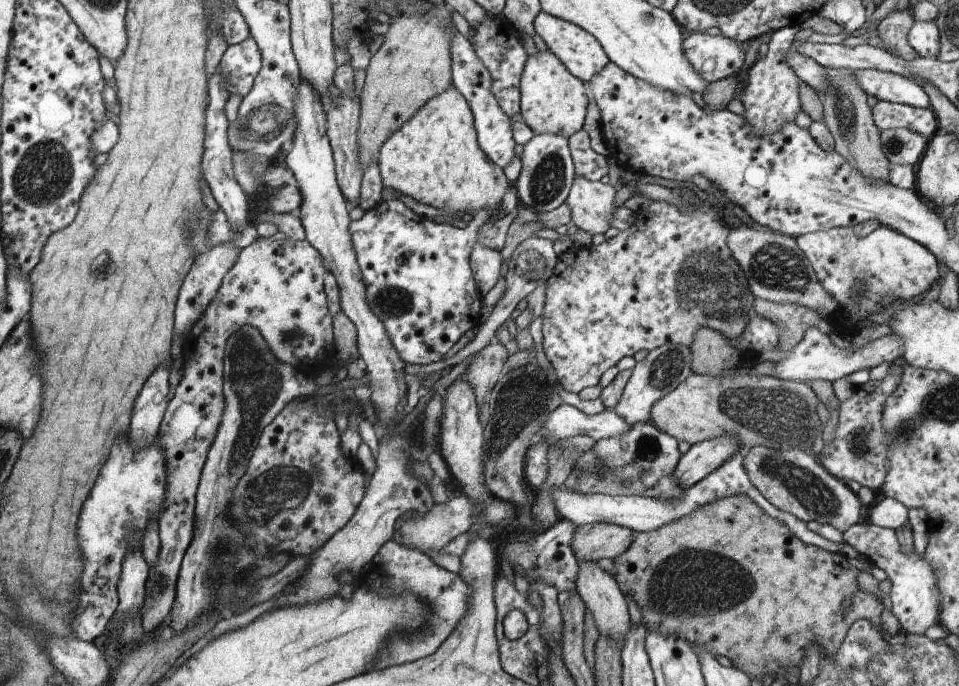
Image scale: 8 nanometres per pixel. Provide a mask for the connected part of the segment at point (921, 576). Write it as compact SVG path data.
M870 522L856 523L843 532L843 539L874 566L882 568L890 578L892 612L902 625L903 632L924 635L929 626L939 624L940 599L931 564L924 558L918 558L914 550L903 553L894 530Z

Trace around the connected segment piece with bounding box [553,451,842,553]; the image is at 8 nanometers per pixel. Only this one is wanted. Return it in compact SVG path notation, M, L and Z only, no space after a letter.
M736 451L728 457L716 470L705 476L700 482L681 492L675 499L657 499L652 497L640 496L612 496L612 495L583 495L568 491L560 486L554 491L554 504L560 518L568 519L577 525L591 525L594 523L610 523L611 525L621 526L633 532L652 532L664 525L680 520L681 518L692 515L697 509L707 504L733 497L734 495L744 495L750 497L769 517L776 519L784 525L798 540L805 545L817 546L826 549L827 552L840 553L842 545L825 539L821 535L810 531L797 516L778 510L764 498L758 489L751 483L747 470L744 468L744 452Z

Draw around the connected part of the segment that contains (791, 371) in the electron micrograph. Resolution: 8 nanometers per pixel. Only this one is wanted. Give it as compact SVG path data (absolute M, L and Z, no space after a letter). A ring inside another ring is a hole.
M810 327L802 337L802 340L792 349L792 353L788 352L786 358L776 363L775 374L773 376L785 381L800 381L806 382L808 380L830 380L834 382L837 378L844 378L856 371L863 371L864 369L869 370L875 366L880 366L884 362L892 364L896 358L903 356L903 344L898 342L898 336L896 333L890 333L883 336L881 339L867 342L861 347L852 347L838 349L837 346L832 342L832 339L826 333L823 333L819 328Z

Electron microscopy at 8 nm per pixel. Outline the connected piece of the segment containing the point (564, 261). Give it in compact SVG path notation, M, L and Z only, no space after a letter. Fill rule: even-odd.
M677 188L674 190L689 204L694 205L694 214L688 216L678 210L675 205L668 204L665 201L652 201L648 208L639 210L636 214L634 223L626 230L620 231L620 233L614 238L604 240L598 246L593 244L584 247L579 247L578 250L570 252L571 242L567 242L567 250L561 255L557 255L556 268L553 269L552 276L546 282L546 296L545 307L542 310L542 346L545 350L545 354L548 360L552 363L552 366L556 370L557 380L566 390L579 394L581 390L586 387L596 386L600 380L600 376L616 366L616 363L624 356L634 356L638 350L654 350L659 346L666 343L672 343L675 345L684 345L690 348L693 341L693 334L696 329L700 327L711 328L720 331L727 340L737 339L745 329L748 316L752 313L756 313L753 310L753 302L756 299L750 292L746 277L742 270L740 270L739 264L734 260L733 255L730 254L727 238L728 233L731 231L730 227L725 225L723 221L723 212L720 207L708 206L700 192L693 193L689 189Z

